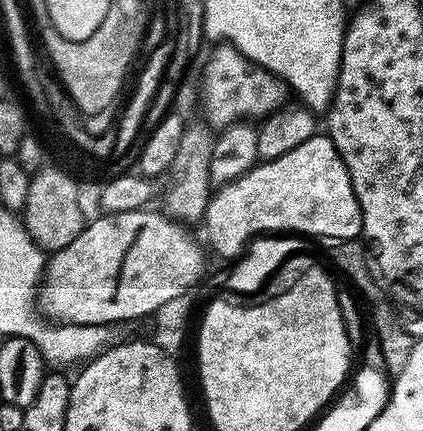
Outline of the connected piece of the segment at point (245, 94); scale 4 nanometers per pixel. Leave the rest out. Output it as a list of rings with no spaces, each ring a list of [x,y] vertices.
[[[220,42],[213,48],[216,49],[205,62],[204,77],[200,80],[200,104],[204,107],[202,116],[213,129],[221,130],[232,124],[259,121],[289,103],[290,89],[284,81],[262,66],[250,62],[250,58],[243,56],[230,43]]]

